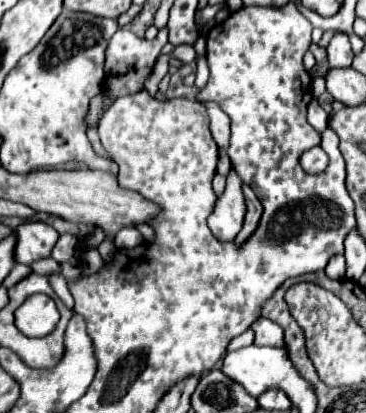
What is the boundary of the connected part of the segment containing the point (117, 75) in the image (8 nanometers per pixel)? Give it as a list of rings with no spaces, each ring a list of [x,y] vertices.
[[[167,26],[159,30],[155,40],[147,40],[147,38],[139,38],[135,34],[126,35],[125,30],[119,30],[113,38],[111,44],[107,48],[107,80],[105,80],[105,88],[115,96],[125,96],[137,90],[143,90],[145,80],[149,78],[149,74],[153,72],[155,60],[161,54],[161,48],[167,44]]]

